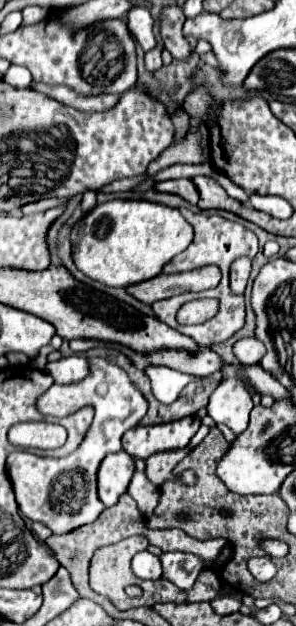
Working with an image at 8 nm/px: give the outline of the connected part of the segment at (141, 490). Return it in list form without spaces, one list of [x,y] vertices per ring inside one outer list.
[[[135,473],[133,481],[129,485],[129,495],[137,501],[139,511],[143,515],[151,515],[153,509],[157,507],[157,501],[159,501],[159,487],[149,483],[145,473]]]

